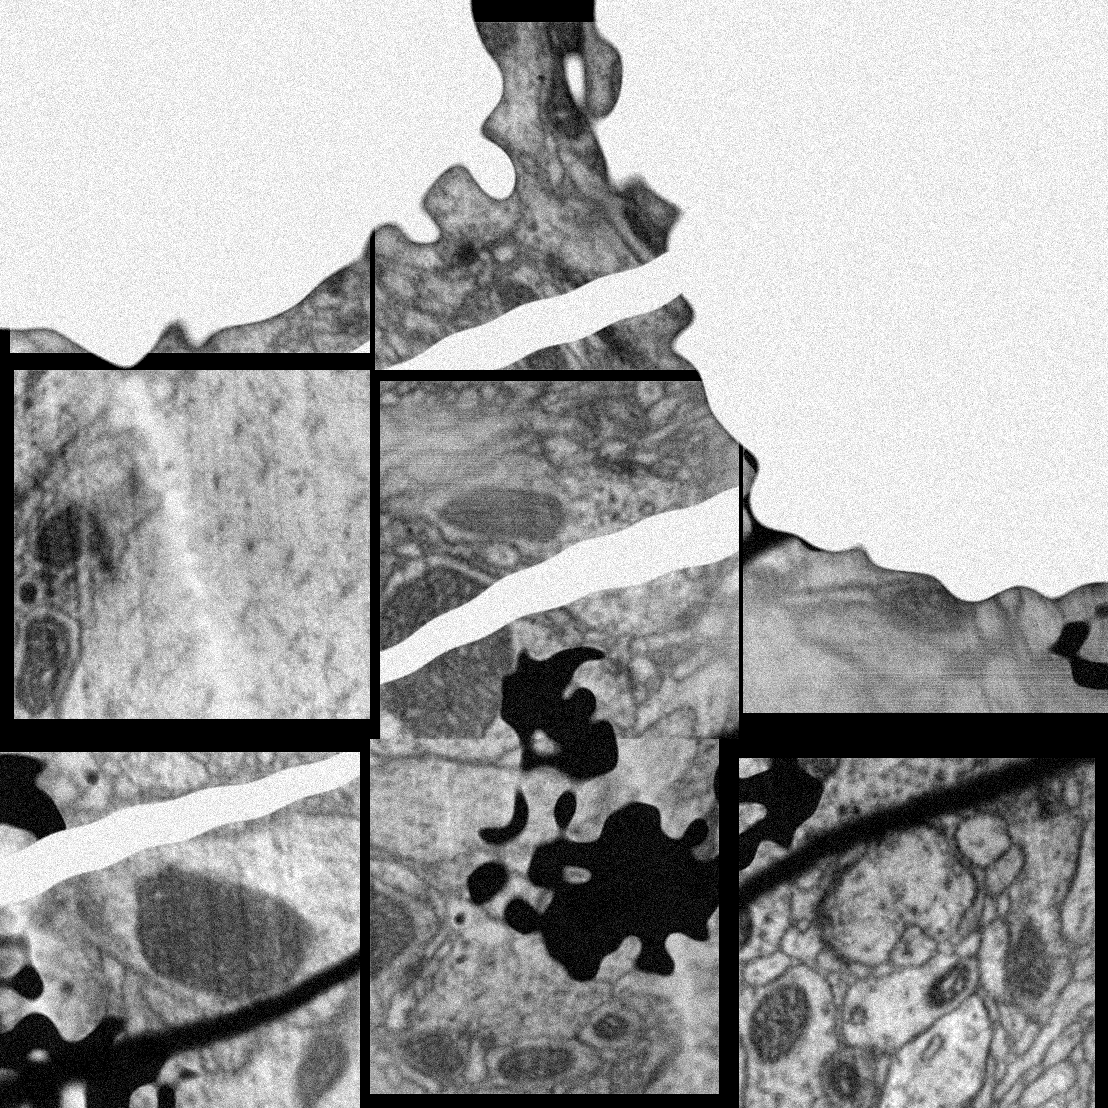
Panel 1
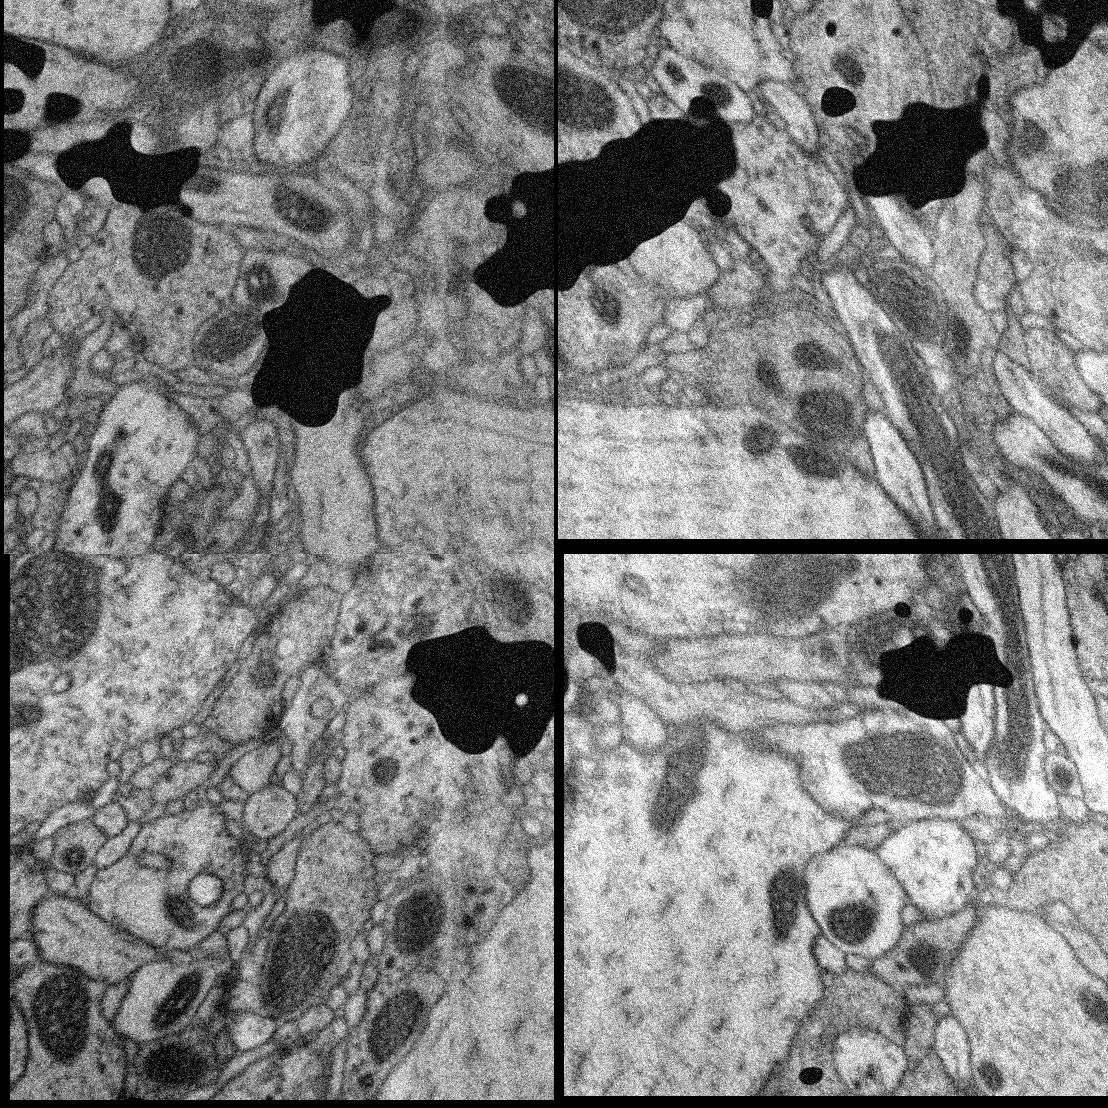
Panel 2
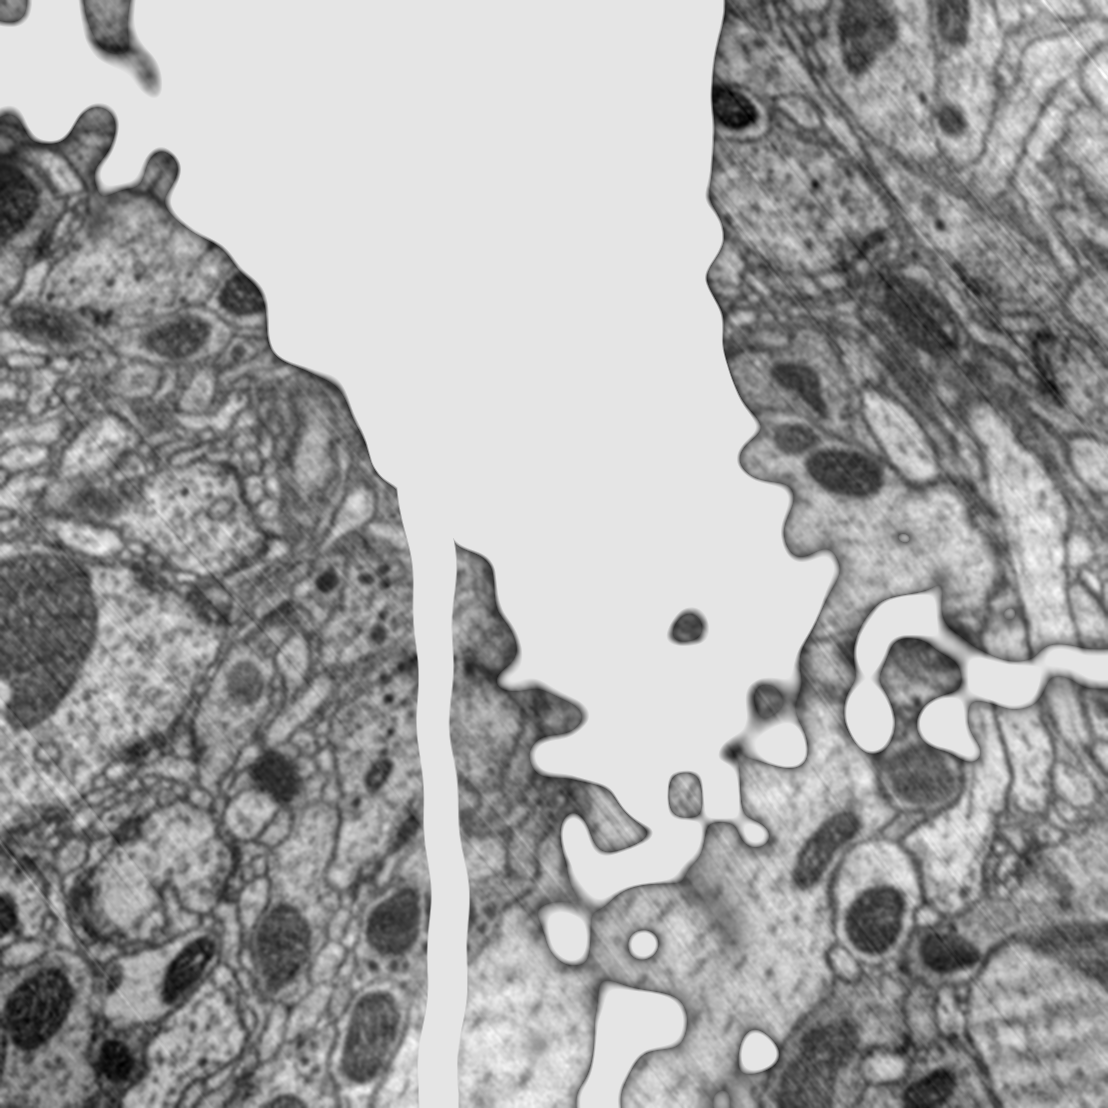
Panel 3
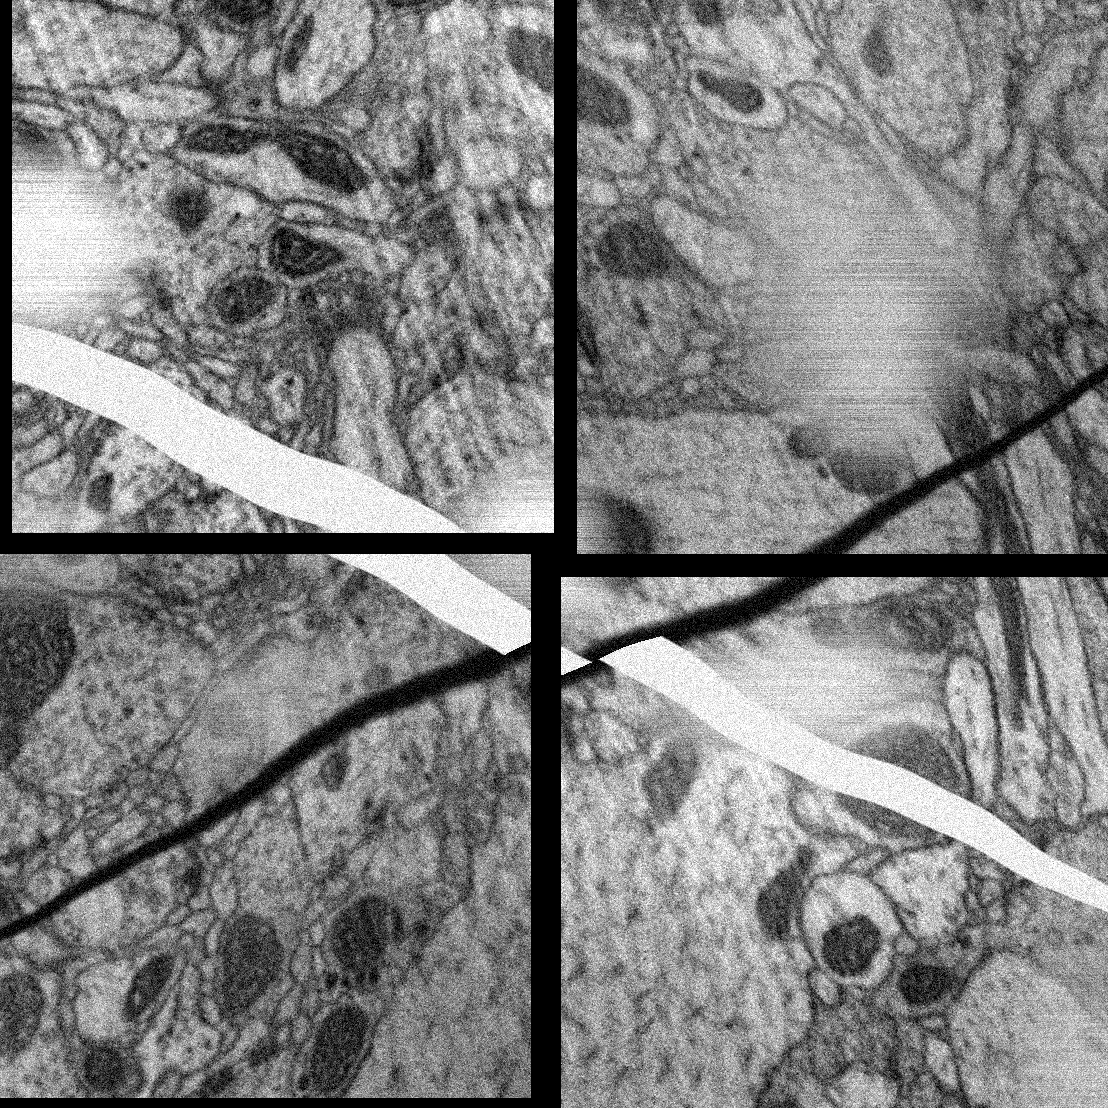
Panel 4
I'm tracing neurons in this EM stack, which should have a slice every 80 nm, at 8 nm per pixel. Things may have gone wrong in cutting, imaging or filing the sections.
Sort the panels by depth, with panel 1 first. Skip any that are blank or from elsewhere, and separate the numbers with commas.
1, 3, 4, 2

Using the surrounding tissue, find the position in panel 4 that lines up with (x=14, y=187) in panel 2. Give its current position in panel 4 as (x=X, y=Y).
(x=31, y=148)

